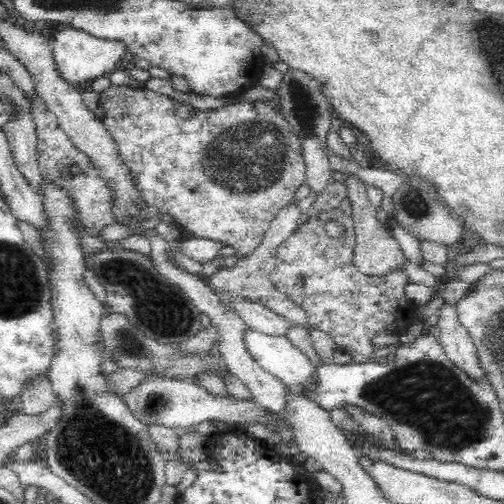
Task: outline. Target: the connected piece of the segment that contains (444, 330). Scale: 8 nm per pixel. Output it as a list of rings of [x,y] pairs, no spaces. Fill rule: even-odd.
[[[442,299],[442,306],[438,308],[437,324],[440,328],[438,341],[448,359],[454,365],[462,367],[470,377],[484,378],[476,344],[466,327],[460,322],[459,301],[450,304]]]

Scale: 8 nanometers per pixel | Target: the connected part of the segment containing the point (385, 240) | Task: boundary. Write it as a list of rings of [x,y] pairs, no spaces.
[[[350,177],[347,196],[351,200],[351,215],[353,227],[355,228],[353,259],[358,270],[366,276],[378,277],[380,279],[386,278],[392,273],[404,273],[406,275],[406,282],[410,282],[406,273],[406,262],[408,262],[408,259],[394,234],[394,225],[390,225],[390,220],[386,224],[378,221],[376,209],[368,201],[365,185],[354,181]]]

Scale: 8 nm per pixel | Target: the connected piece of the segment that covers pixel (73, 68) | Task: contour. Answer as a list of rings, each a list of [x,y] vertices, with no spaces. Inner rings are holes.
[[[66,24],[62,30],[58,30],[50,41],[51,51],[59,73],[68,82],[78,87],[89,84],[93,78],[116,71],[126,53],[126,45],[122,44],[122,41],[114,42],[99,39],[69,24]]]

